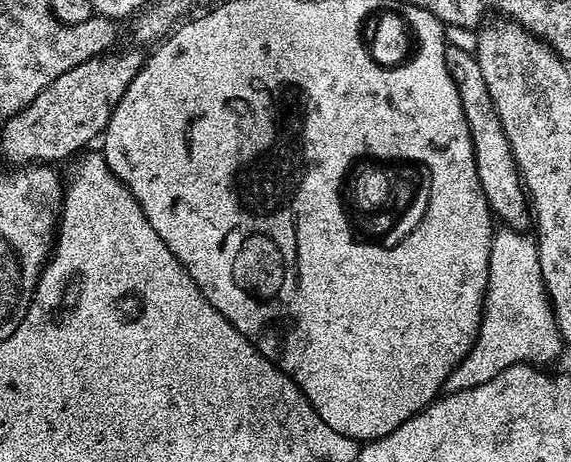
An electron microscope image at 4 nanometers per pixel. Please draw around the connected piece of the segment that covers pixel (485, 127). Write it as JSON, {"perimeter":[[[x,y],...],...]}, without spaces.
{"perimeter":[[[449,45],[445,50],[445,62],[447,71],[459,91],[459,103],[463,107],[463,115],[467,119],[475,151],[475,167],[479,171],[479,183],[490,210],[498,222],[512,229],[528,230],[531,225],[529,198],[525,196],[525,186],[521,184],[517,164],[511,155],[511,143],[507,143],[503,123],[499,123],[495,103],[491,103],[491,91],[487,91],[487,82],[483,80],[483,71],[479,71],[476,56]]]}

